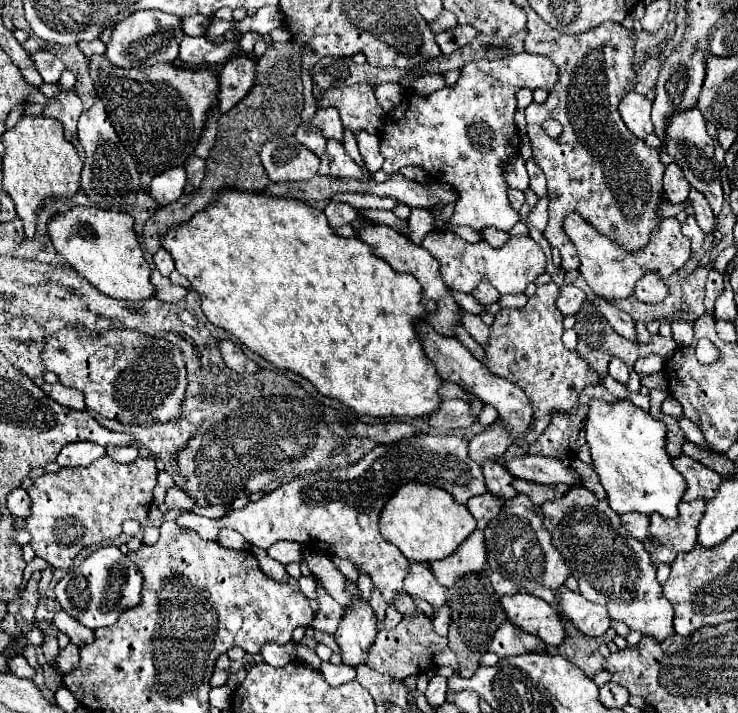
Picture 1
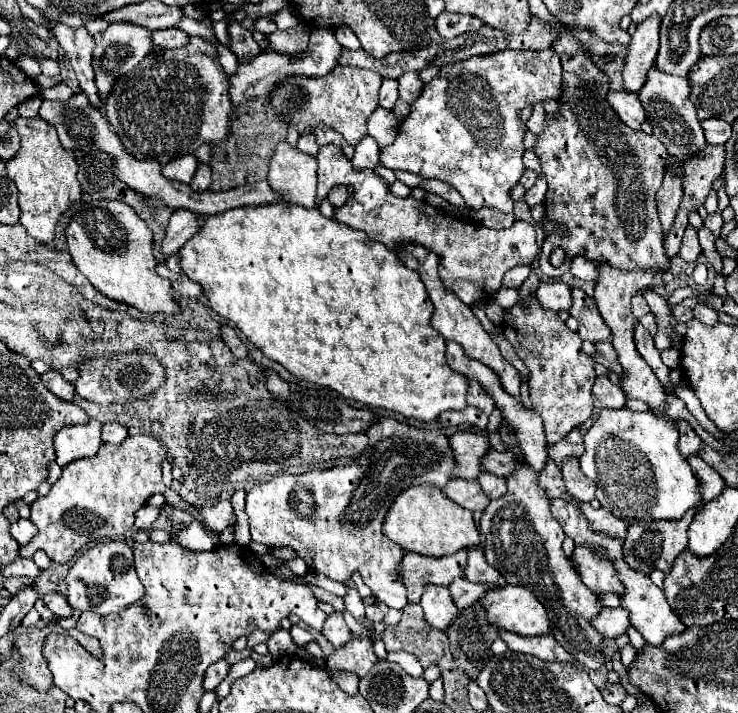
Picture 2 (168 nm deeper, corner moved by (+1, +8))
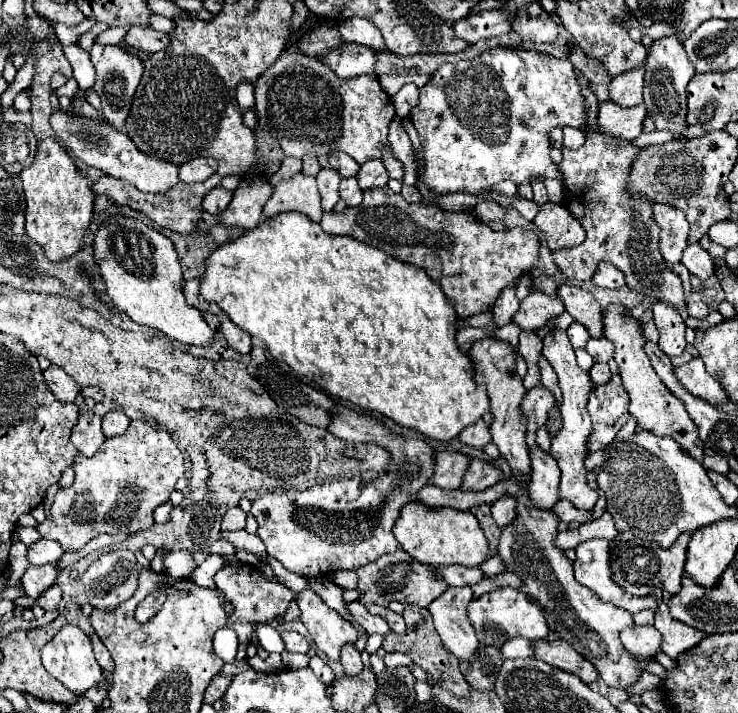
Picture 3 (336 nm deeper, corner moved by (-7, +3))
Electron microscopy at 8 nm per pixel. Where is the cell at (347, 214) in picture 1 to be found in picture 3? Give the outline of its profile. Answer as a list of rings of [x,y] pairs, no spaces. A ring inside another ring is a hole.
[[[355,177],[341,179],[339,193],[341,193],[341,199],[347,203],[347,207],[357,207],[361,203],[361,199],[363,199],[363,191],[359,189]]]

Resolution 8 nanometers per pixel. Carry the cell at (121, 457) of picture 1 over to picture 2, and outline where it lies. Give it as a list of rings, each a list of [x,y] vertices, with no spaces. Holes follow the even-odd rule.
[[[105,422],[101,428],[101,440],[107,444],[119,444],[127,438],[127,428],[119,422]]]

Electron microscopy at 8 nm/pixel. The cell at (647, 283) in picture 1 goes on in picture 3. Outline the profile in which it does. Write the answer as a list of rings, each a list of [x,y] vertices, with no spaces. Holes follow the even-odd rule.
[[[657,301],[653,305],[653,313],[655,325],[659,329],[659,349],[669,357],[681,355],[687,341],[685,341],[685,323],[679,311],[663,301]]]

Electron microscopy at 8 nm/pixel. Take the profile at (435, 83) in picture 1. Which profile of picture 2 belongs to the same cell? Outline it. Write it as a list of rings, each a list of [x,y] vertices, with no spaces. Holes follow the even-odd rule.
[[[407,72],[397,82],[399,82],[399,98],[407,104],[413,104],[423,90],[423,82],[419,80],[417,72]]]

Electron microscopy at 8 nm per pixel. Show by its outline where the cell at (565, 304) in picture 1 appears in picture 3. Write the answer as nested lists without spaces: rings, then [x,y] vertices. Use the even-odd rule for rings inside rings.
[[[531,291],[523,301],[515,317],[511,319],[523,331],[537,331],[541,329],[551,317],[565,313],[563,301],[559,295],[543,295],[543,291]]]

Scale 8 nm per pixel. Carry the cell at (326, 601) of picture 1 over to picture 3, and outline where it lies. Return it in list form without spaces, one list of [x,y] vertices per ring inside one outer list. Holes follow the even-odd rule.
[[[347,643],[347,647],[343,647],[341,651],[341,665],[347,671],[347,675],[357,675],[363,671],[363,663],[361,663],[361,653],[357,651],[355,643]]]

